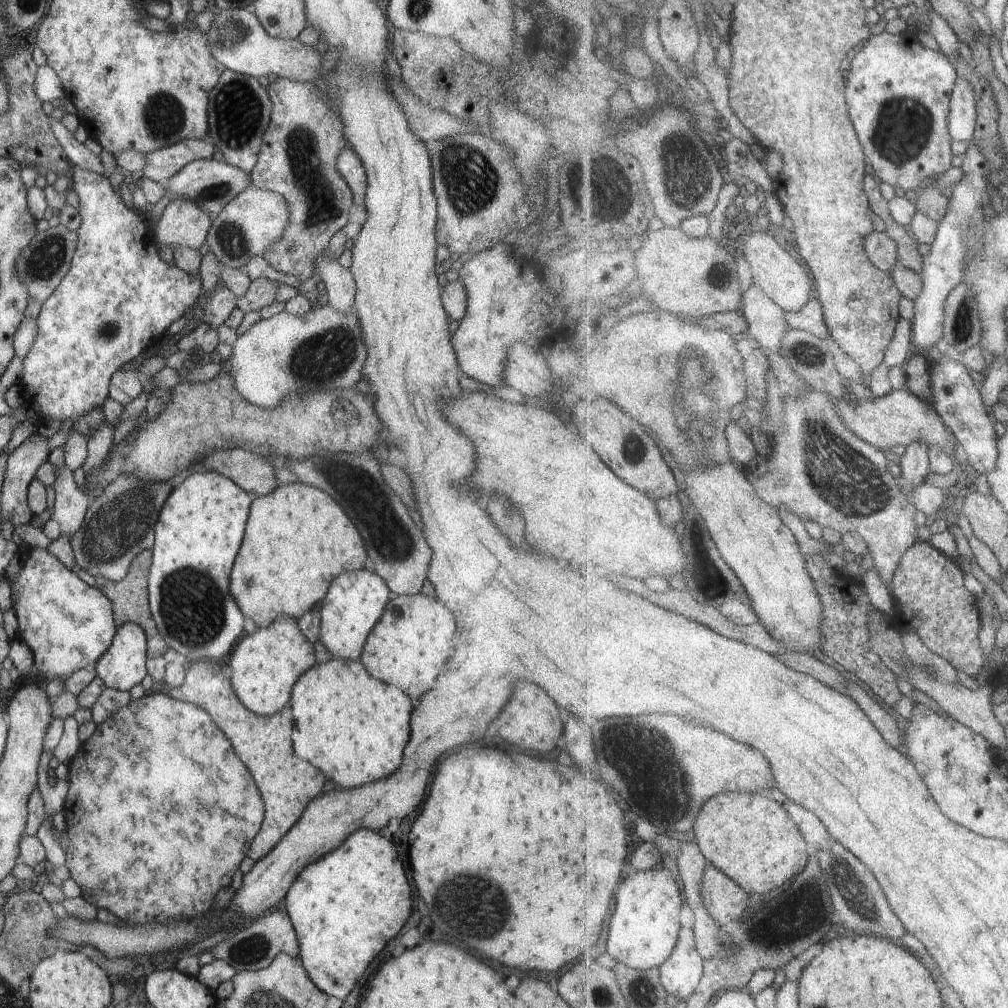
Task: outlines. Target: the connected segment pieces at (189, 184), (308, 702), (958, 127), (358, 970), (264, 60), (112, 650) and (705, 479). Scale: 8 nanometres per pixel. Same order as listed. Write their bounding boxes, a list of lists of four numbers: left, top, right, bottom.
[[163,158,251,219],[290,658,412,789],[949,78,978,144],[284,827,411,998],[206,9,321,83],[93,622,147,691],[685,460,824,654]]

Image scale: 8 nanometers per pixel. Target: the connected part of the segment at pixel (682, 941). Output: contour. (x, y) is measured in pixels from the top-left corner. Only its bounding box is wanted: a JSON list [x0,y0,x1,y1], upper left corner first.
[659,925,705,1002]

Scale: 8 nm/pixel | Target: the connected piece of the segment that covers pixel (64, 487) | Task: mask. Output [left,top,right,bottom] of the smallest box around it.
[41,465,89,540]

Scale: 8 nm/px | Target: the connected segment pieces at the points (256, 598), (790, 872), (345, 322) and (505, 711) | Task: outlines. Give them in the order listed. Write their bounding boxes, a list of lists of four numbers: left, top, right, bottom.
[[229,481,365,628],[693,794,811,894],[225,303,365,408],[493,682,561,752]]

